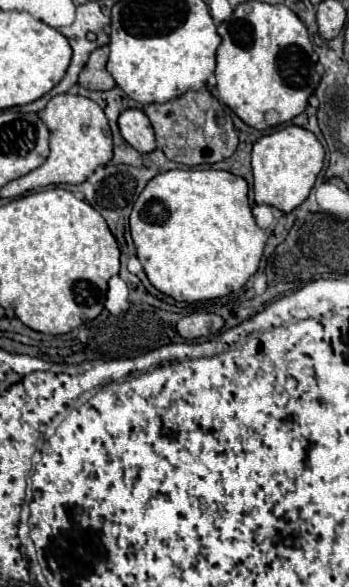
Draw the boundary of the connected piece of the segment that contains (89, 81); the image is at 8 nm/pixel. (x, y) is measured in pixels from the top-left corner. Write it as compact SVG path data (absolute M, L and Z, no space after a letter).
M101 48L93 50L85 68L79 74L79 86L87 90L111 90L115 86L115 80L107 72L105 64L107 64L107 54Z

